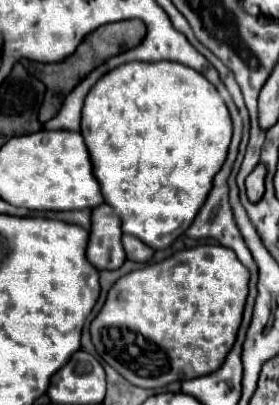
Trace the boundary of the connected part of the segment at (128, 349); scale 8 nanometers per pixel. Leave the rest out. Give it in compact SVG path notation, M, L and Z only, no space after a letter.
M198 245L174 253L172 257L136 269L120 277L108 291L102 311L90 325L92 343L98 355L118 369L132 385L160 389L172 381L188 381L216 371L230 353L248 297L250 271L238 261L236 253L222 245Z

